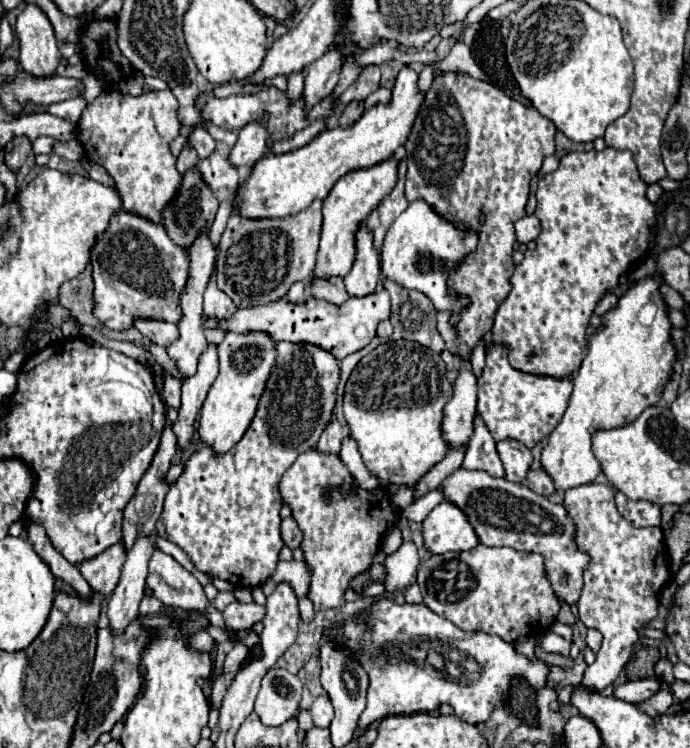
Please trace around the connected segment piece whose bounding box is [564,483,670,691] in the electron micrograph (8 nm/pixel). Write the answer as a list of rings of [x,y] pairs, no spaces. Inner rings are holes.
[[[588,483],[588,485],[572,487],[564,495],[564,507],[578,527],[576,531],[578,547],[592,557],[588,569],[584,571],[584,587],[582,587],[582,595],[578,601],[580,619],[586,627],[594,627],[604,635],[602,647],[596,653],[596,661],[586,667],[580,687],[590,689],[590,691],[602,691],[618,677],[618,673],[628,663],[632,655],[632,647],[640,637],[638,629],[644,627],[648,621],[652,621],[658,615],[658,593],[664,587],[664,583],[670,579],[670,567],[668,567],[668,559],[664,551],[664,533],[660,527],[638,529],[632,523],[628,523],[614,505],[612,485]]]

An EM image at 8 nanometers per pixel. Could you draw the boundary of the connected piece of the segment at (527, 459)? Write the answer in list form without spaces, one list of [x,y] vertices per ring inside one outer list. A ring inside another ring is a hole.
[[[500,441],[498,453],[506,469],[506,479],[524,483],[532,465],[532,453],[518,441]]]

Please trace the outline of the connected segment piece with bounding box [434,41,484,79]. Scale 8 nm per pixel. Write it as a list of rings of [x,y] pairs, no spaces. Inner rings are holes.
[[[458,41],[450,55],[443,59],[441,62],[434,62],[434,71],[466,71],[470,73],[472,77],[476,79],[484,79],[484,71],[476,65],[476,61],[472,59],[472,53],[470,53],[470,47],[462,41]]]

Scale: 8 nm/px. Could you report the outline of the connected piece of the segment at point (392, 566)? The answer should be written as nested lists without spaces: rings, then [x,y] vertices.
[[[402,541],[402,545],[384,559],[384,589],[388,593],[406,589],[416,575],[418,563],[416,545],[412,541]]]

